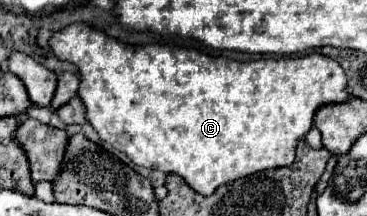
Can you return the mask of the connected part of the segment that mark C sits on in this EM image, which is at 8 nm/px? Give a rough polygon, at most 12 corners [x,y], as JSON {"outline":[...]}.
{"outline":[[50,38],[98,136],[202,196],[350,98],[324,54]]}

